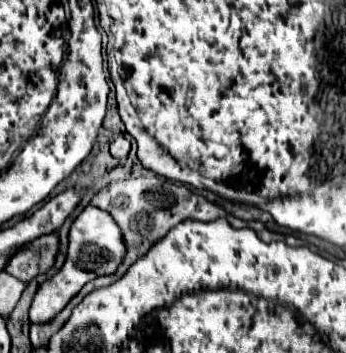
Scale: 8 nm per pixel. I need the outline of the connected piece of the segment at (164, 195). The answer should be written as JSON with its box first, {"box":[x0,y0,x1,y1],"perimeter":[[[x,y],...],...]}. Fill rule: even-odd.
{"box":[91,176,223,288],"perimeter":[[[141,176],[141,178],[135,178],[135,180],[113,182],[107,188],[103,188],[91,200],[91,204],[111,212],[115,216],[115,220],[119,222],[119,226],[123,228],[123,234],[125,234],[125,240],[127,240],[127,256],[125,256],[123,264],[119,266],[119,270],[115,274],[101,276],[99,278],[99,288],[117,282],[131,268],[131,264],[137,258],[145,256],[149,252],[149,248],[157,240],[161,240],[179,222],[185,222],[185,220],[211,222],[211,220],[223,218],[223,208],[207,202],[203,196],[197,196],[197,194],[189,192],[183,184],[175,184],[175,182],[159,178],[159,176],[151,176],[151,178]]]}

